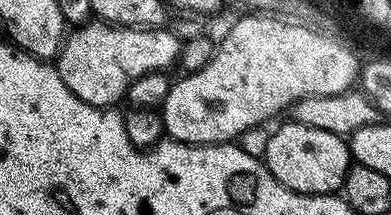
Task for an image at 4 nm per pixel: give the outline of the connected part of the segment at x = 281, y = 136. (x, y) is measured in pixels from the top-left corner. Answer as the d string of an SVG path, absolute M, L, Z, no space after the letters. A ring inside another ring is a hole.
M287 122L271 131L268 150L264 157L267 170L288 190L305 196L328 196L337 193L351 166L350 145L328 130Z

